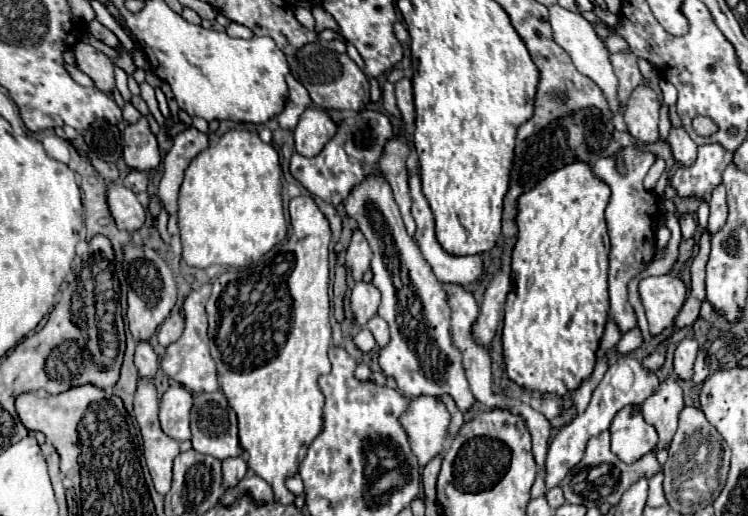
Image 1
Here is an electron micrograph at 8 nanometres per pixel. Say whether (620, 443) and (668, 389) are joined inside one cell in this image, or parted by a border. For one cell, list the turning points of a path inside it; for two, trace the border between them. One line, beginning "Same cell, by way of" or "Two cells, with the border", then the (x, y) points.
Two cells, with the border (639, 409), (643, 418), (657, 430), (659, 443), (656, 449)

